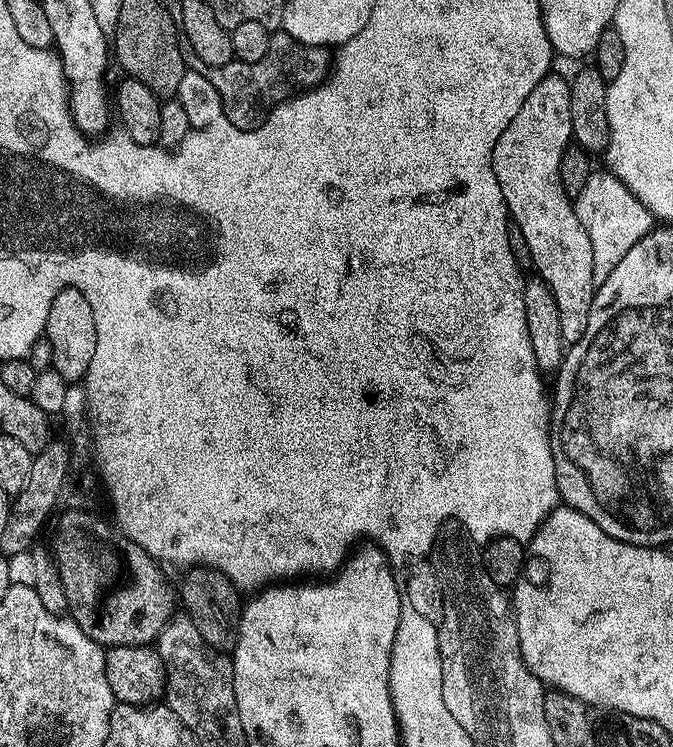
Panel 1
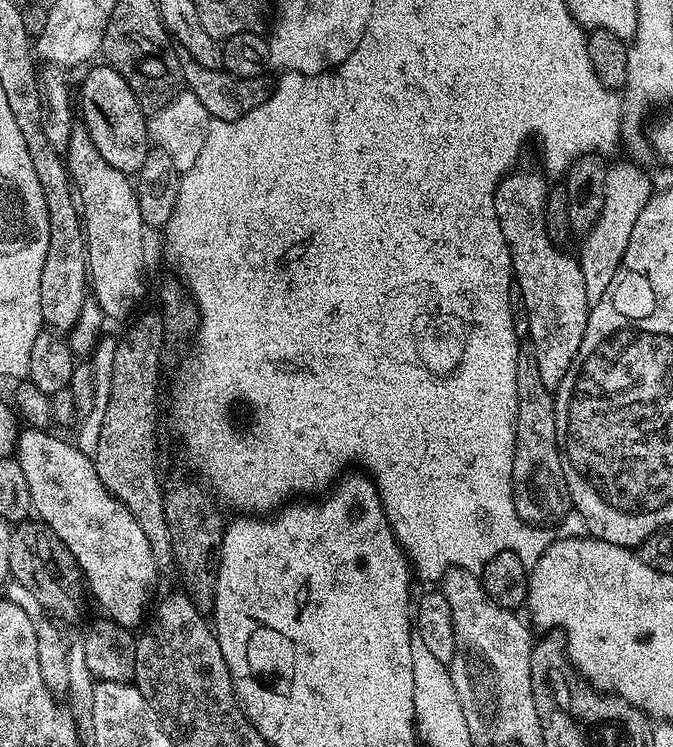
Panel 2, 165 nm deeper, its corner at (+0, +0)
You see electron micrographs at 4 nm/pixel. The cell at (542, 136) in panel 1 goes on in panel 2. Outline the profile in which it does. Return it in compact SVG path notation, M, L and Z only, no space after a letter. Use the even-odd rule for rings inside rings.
M513 170L496 188L494 210L506 238L512 259L512 275L518 296L528 307L528 336L538 358L542 382L555 390L566 378L566 370L582 346L590 305L586 298L586 278L582 278L579 259L563 252L561 245L552 239L546 226L546 198L549 181L539 171Z

